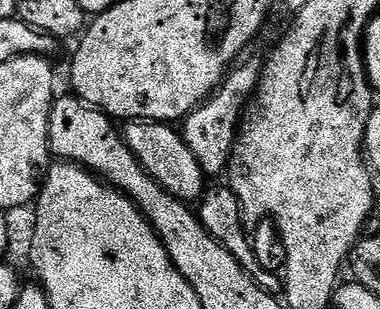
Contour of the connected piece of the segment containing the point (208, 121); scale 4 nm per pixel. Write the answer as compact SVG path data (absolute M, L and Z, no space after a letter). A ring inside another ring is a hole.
M241 62L230 68L229 75L221 81L220 88L183 121L183 135L187 146L191 146L191 154L199 158L199 166L209 178L220 172L222 175L228 169L229 156L237 141L237 130L241 127L253 93L257 91L257 83L261 80L262 65L245 63Z

